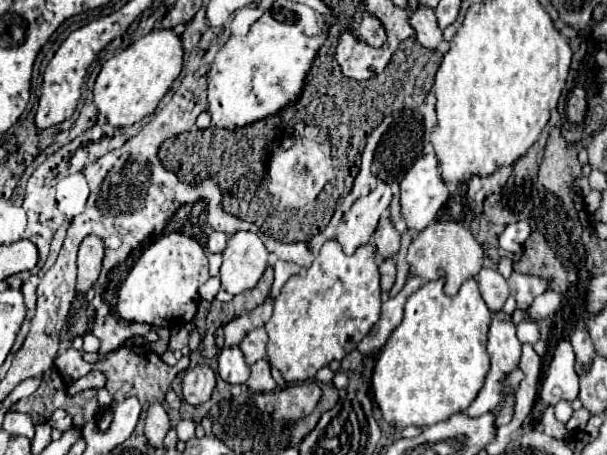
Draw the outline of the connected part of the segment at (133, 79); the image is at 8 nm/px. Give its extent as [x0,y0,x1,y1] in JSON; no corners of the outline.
[94,29,182,127]

